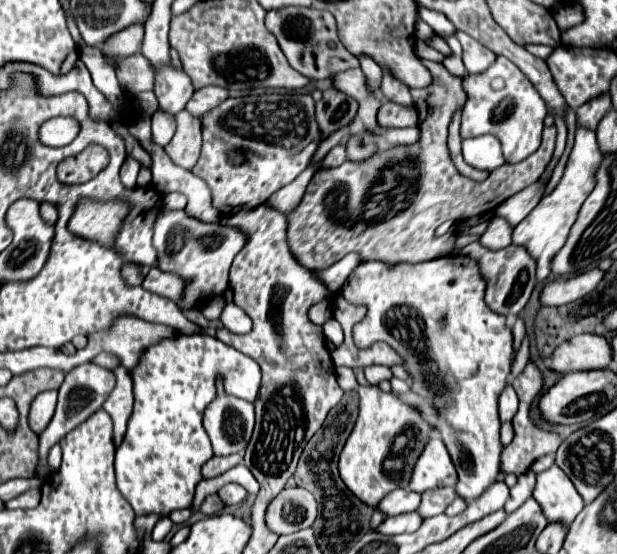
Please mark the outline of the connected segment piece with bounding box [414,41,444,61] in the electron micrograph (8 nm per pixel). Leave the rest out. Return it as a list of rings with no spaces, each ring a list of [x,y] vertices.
[[[418,41],[418,45],[414,47],[414,51],[416,51],[416,55],[418,55],[420,59],[430,59],[430,61],[442,61],[442,59],[444,59],[442,53],[438,53],[436,49],[428,47],[428,45],[422,43],[422,41]]]

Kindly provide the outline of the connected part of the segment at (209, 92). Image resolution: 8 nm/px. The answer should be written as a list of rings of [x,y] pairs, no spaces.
[[[216,85],[202,87],[192,95],[192,99],[188,101],[186,111],[194,117],[202,117],[204,113],[218,107],[224,99],[228,99],[228,91],[224,87],[216,87]]]

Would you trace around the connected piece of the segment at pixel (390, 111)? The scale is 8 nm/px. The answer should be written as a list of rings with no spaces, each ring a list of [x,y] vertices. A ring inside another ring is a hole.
[[[384,103],[378,109],[378,123],[382,127],[416,127],[418,115],[412,109],[406,109],[396,103]]]

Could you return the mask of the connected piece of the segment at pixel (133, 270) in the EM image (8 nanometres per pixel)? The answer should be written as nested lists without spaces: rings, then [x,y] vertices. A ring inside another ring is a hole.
[[[124,265],[122,269],[122,279],[130,285],[130,287],[138,287],[144,277],[148,275],[148,267],[138,267],[138,265]]]

